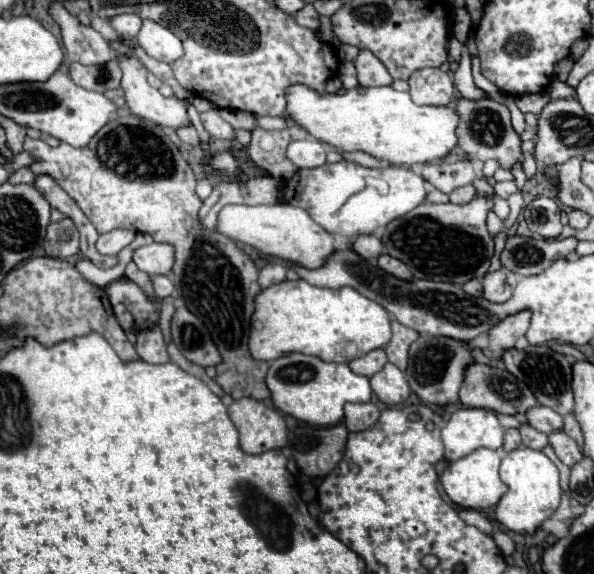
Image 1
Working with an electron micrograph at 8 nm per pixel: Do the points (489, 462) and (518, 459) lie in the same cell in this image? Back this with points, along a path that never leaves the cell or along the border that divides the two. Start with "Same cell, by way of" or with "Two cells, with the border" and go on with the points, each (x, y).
Two cells, with the border (492, 510), (508, 492), (508, 486), (499, 478), (501, 458), (499, 458), (499, 454), (495, 450)

